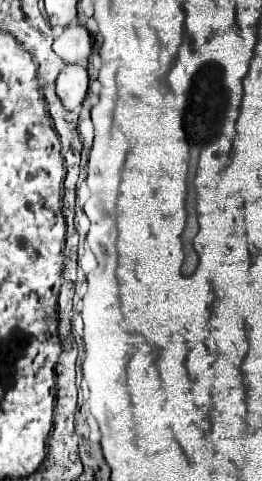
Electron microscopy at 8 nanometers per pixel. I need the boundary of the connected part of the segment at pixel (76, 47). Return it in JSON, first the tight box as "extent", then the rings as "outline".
{"extent":[53,22,93,64],"outline":[[[75,22],[75,26],[67,26],[67,30],[63,30],[63,34],[55,40],[53,50],[65,64],[85,64],[93,52],[93,38],[87,28]]]}

